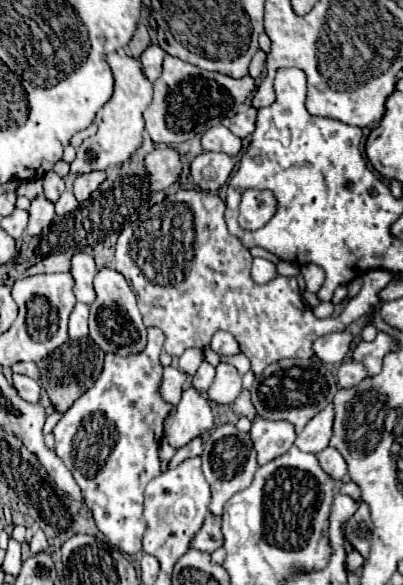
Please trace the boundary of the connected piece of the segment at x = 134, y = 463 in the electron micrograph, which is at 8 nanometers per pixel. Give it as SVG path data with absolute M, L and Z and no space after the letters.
M155 327L149 329L147 347L131 357L107 355L101 377L95 385L85 391L71 409L63 415L63 419L53 429L55 433L55 453L61 457L65 467L73 473L77 485L81 487L83 501L91 509L99 531L123 553L139 553L141 539L145 533L143 523L143 491L151 479L161 475L161 463L157 457L159 441L163 435L163 421L173 405L165 403L159 395L161 373L163 367L159 363L159 353L163 347L163 333Z

